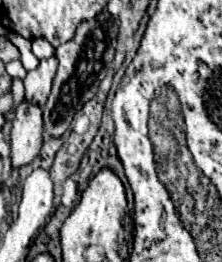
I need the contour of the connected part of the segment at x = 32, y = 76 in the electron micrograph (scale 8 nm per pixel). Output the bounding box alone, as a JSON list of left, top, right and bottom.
[24,58,56,106]

